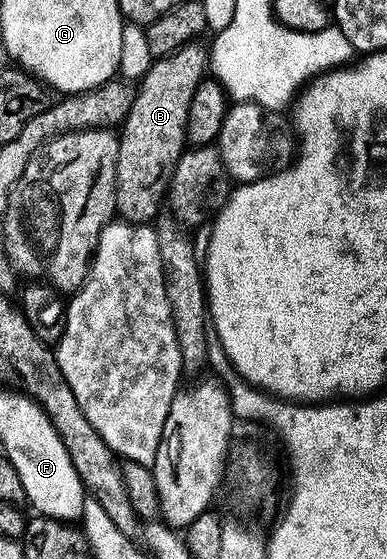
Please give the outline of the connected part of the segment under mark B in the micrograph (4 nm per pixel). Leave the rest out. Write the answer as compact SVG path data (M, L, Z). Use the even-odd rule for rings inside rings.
M203 43L183 45L169 55L152 60L147 73L138 82L133 107L129 107L129 115L123 120L122 126L118 130L119 150L117 151L117 167L115 168L115 211L122 220L132 221L134 225L146 225L154 222L155 218L159 216L165 205L171 176L177 167L177 159L181 159L187 145L189 103L193 103L197 83L201 83L209 73L208 46L199 44Z

